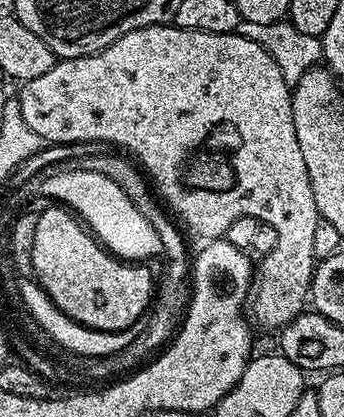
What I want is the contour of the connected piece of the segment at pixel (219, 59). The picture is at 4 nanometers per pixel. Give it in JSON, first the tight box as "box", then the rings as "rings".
{"box":[16,25,319,329],"rings":[[[153,25],[136,31],[128,31],[116,43],[109,45],[104,51],[93,53],[91,57],[67,57],[59,60],[44,75],[25,82],[16,94],[16,100],[24,115],[24,123],[32,133],[40,135],[43,142],[55,141],[58,145],[78,145],[81,141],[107,141],[110,145],[119,145],[141,168],[145,176],[152,182],[157,196],[163,202],[174,201],[174,173],[222,173],[226,165],[254,165],[254,201],[258,201],[258,213],[262,213],[262,221],[276,227],[276,247],[261,258],[262,273],[255,276],[248,298],[248,317],[255,326],[262,329],[281,329],[296,315],[307,308],[310,296],[310,284],[314,278],[316,258],[312,252],[312,242],[316,240],[316,223],[319,221],[316,195],[312,195],[312,183],[308,179],[308,171],[304,167],[304,154],[300,151],[300,143],[296,143],[296,123],[292,119],[292,86],[280,75],[280,67],[276,67],[276,59],[260,47],[260,43],[252,43],[252,39],[242,37],[237,31],[233,33],[209,33],[208,31],[192,31],[180,29],[177,25]]]}

